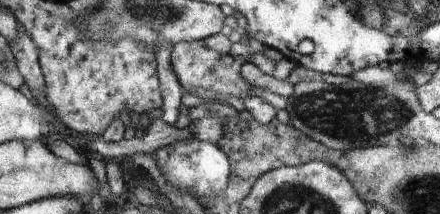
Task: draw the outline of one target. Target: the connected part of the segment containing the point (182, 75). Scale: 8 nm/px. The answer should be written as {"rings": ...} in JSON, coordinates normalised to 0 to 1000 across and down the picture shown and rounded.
{"rings":[[[459,187],[450,192],[407,192],[391,215],[386,304],[393,313],[395,341],[402,350],[407,383],[423,430],[448,449],[466,453],[466,421],[477,416],[484,435],[502,439],[502,449],[539,449],[552,472],[566,449],[561,421],[575,411],[548,355],[548,313],[557,276],[548,257],[536,266],[523,248],[507,252],[491,234],[470,224]]]}

